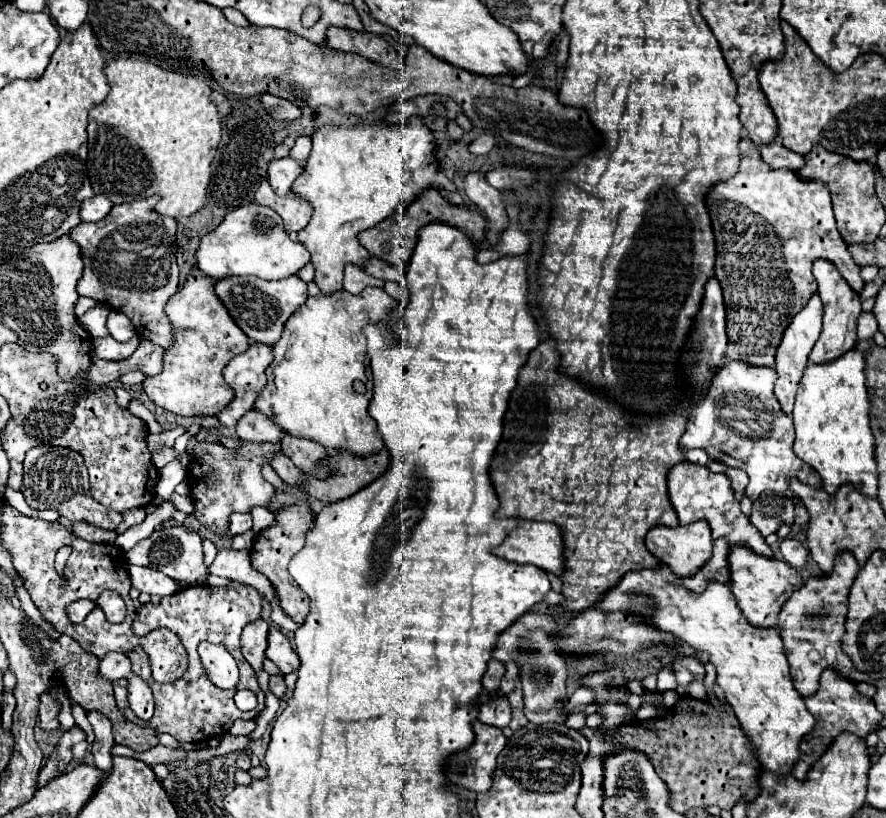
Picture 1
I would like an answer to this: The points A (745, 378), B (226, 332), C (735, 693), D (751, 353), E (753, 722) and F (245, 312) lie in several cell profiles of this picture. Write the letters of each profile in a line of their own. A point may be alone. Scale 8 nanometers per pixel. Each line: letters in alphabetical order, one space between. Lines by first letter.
A
B
C E
D
F

